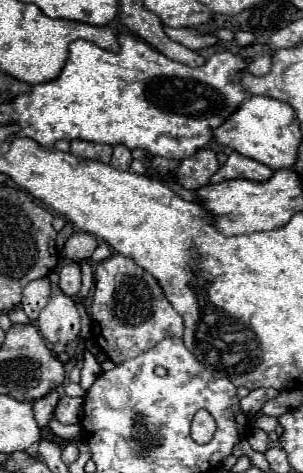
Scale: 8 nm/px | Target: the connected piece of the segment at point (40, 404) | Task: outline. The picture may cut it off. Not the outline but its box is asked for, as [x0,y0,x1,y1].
[34,390,60,428]

